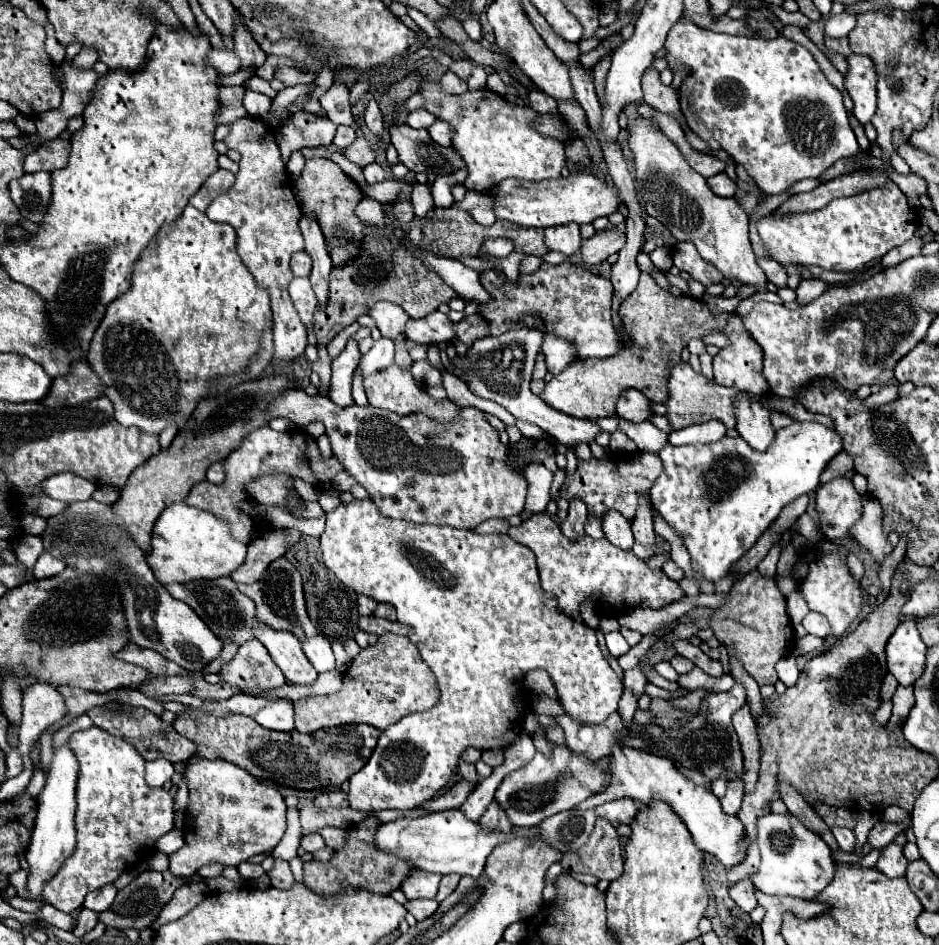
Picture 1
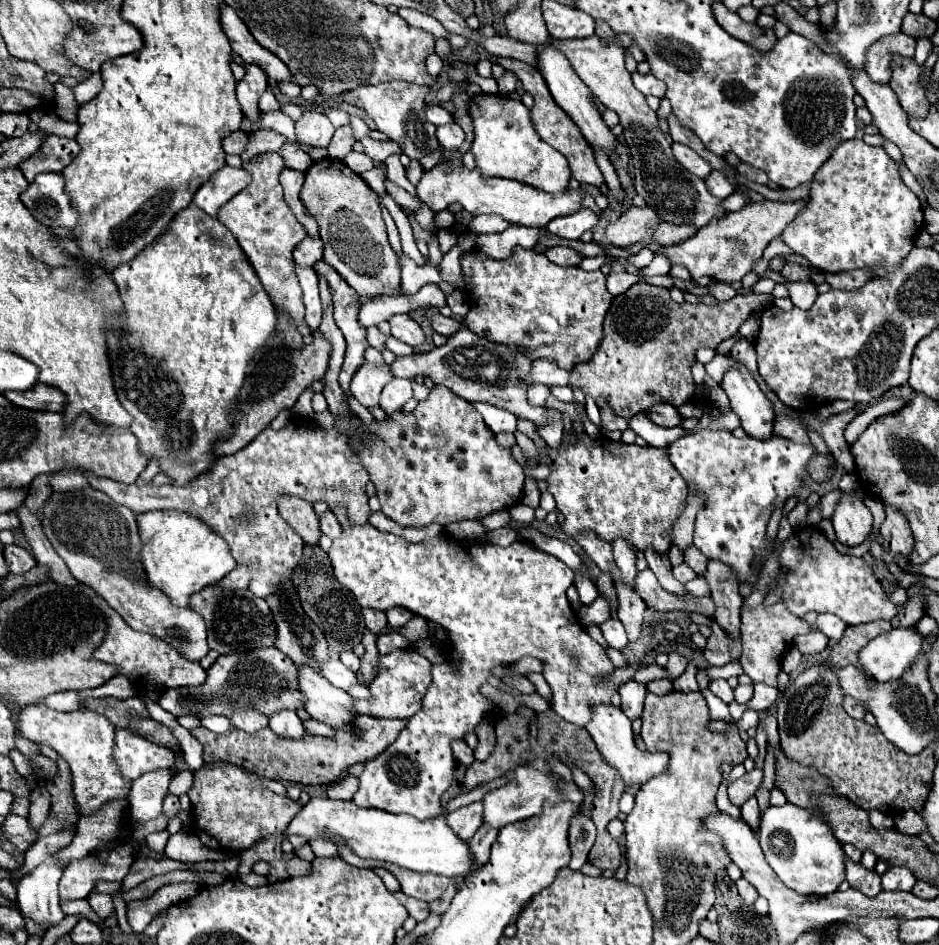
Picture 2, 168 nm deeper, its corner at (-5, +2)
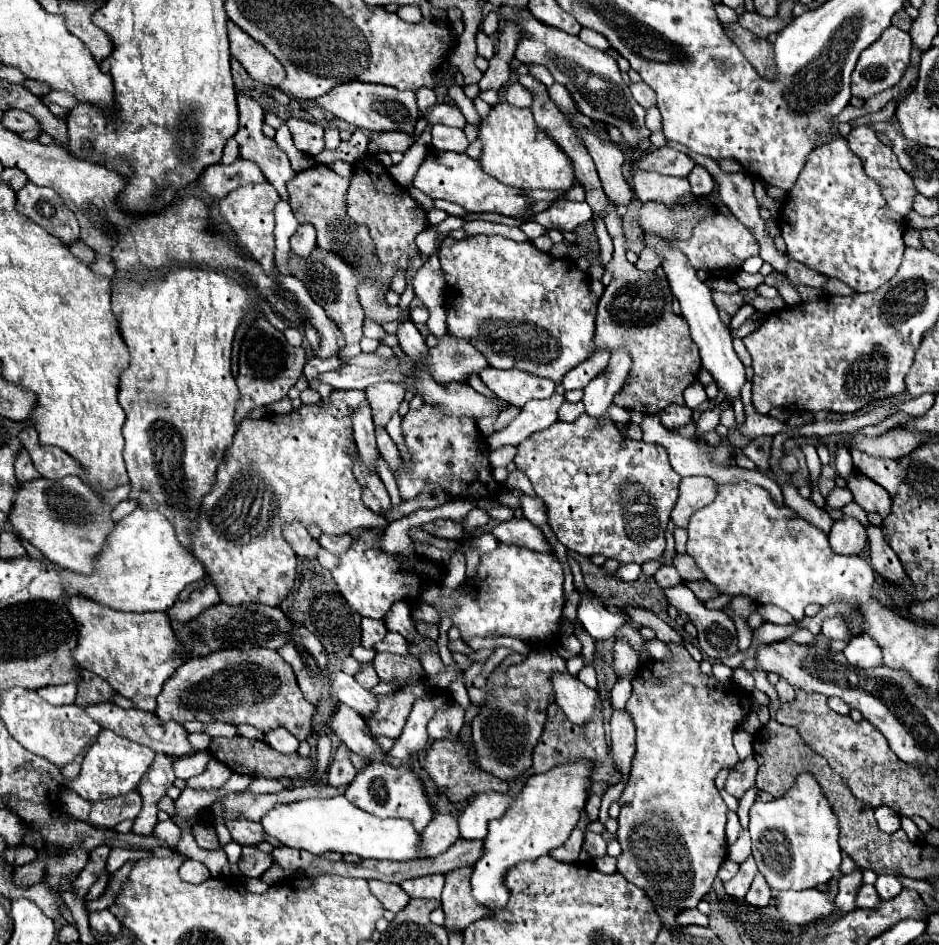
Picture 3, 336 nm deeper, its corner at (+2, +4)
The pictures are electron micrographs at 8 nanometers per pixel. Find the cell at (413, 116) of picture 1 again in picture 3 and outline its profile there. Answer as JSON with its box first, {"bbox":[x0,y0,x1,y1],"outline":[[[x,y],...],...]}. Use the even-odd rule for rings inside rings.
{"bbox":[427,105,465,129],"outline":[[[433,105],[427,113],[427,119],[431,125],[437,125],[437,123],[443,123],[443,125],[449,125],[449,127],[459,127],[463,129],[465,127],[465,117],[463,113],[455,107],[455,105]]]}

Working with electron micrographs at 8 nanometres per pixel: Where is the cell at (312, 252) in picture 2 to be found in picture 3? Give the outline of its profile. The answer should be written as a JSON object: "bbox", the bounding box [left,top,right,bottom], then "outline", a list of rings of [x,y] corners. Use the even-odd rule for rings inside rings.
{"bbox":[291,223,315,257],"outline":[[[307,223],[307,225],[299,225],[295,235],[291,237],[291,251],[301,255],[301,257],[307,257],[313,249],[315,249],[315,229]]]}

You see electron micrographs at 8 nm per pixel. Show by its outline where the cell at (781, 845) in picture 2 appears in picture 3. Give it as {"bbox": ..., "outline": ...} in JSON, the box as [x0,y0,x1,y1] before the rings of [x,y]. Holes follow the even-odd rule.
{"bbox":[749,773,839,891],"outline":[[[799,773],[783,797],[769,803],[753,803],[749,817],[753,857],[773,891],[813,889],[839,873],[839,821],[811,773]]]}

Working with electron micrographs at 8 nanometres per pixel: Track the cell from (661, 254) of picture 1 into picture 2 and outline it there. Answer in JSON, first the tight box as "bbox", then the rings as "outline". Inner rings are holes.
{"bbox":[642,253,670,277],"outline":[[[658,253],[658,255],[654,255],[654,261],[642,270],[642,275],[643,277],[668,275],[668,271],[670,271],[670,259],[666,255]]]}

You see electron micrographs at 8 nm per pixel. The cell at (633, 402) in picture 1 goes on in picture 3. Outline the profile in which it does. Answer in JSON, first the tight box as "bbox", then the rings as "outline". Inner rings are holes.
{"bbox":[659,405,693,431],"outline":[[[669,405],[665,411],[659,413],[659,419],[667,429],[675,431],[675,429],[681,429],[687,423],[691,423],[693,421],[691,415],[693,415],[693,411],[685,405]]]}

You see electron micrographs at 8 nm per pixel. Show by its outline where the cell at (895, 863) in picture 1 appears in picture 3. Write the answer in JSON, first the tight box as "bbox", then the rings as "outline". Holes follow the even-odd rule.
{"bbox":[875,875,903,901],"outline":[[[881,875],[881,877],[877,877],[875,889],[877,889],[879,897],[883,901],[887,901],[887,899],[893,899],[895,895],[899,895],[903,887],[901,887],[901,883],[899,883],[899,879],[895,875]]]}

